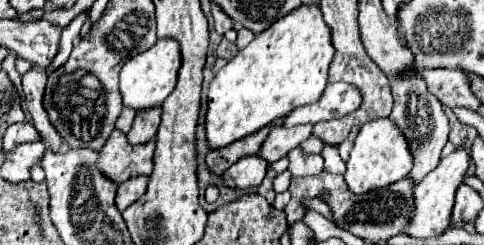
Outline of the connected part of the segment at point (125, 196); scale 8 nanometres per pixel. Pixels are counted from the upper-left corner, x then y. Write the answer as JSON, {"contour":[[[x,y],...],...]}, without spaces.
{"contour":[[[137,176],[137,178],[131,178],[131,180],[123,182],[117,188],[117,196],[115,196],[117,208],[123,212],[127,206],[131,206],[135,200],[139,200],[145,190],[147,190],[147,176],[143,176],[143,178]]]}

